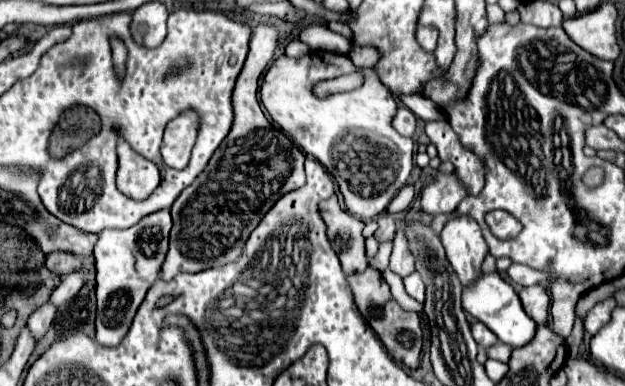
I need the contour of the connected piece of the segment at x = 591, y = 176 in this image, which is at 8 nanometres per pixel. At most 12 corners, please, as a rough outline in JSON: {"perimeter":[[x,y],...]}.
{"perimeter":[[592,167],[584,175],[588,187],[598,187],[604,181],[604,171]]}

